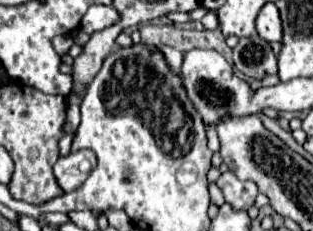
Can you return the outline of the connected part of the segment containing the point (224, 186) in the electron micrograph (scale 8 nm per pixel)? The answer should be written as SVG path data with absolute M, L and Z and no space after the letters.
M231 171L221 173L217 179L217 187L223 191L225 201L235 209L235 211L247 211L257 197L257 185L253 181L239 181Z

